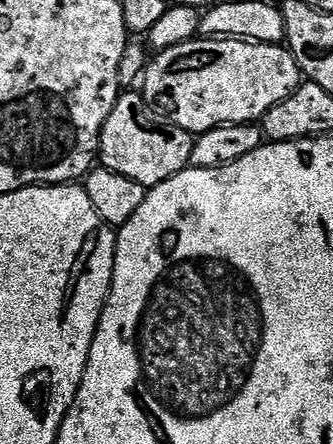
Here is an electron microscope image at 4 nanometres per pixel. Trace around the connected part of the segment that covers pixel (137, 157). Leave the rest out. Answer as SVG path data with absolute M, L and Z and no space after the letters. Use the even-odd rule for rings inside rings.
M137 91L127 96L126 93L119 95L116 106L112 106L112 114L108 114L108 122L104 122L102 135L98 137L98 154L101 167L124 174L124 178L132 178L132 182L140 182L149 190L190 167L195 137L161 119L138 116L138 104L140 96Z

